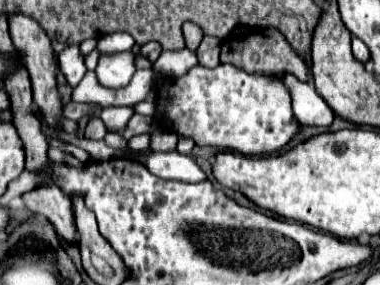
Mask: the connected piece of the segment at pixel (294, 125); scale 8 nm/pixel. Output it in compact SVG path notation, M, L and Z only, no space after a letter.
M197 64L181 78L161 80L155 86L155 94L157 88L159 120L165 126L173 124L179 136L189 136L199 146L217 146L257 156L283 148L299 132L299 122L291 110L291 96L275 76L247 74L231 64L219 64L213 70Z

